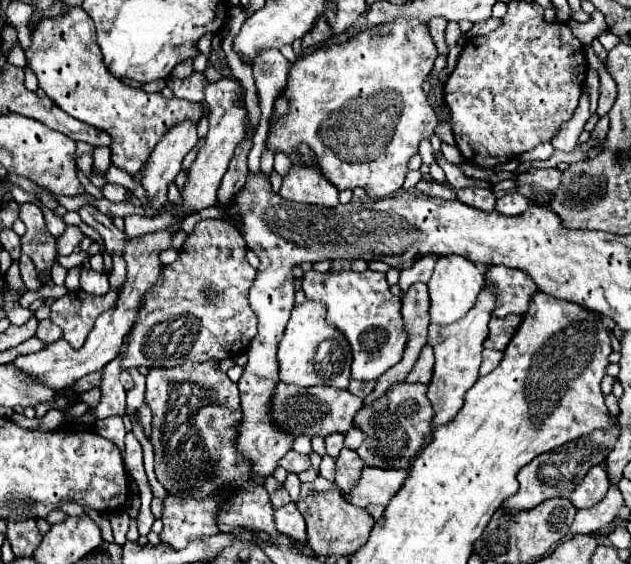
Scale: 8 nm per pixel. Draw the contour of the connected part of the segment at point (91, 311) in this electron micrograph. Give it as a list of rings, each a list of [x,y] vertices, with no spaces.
[[[111,288],[103,296],[93,296],[83,290],[69,292],[51,304],[51,322],[63,330],[63,338],[73,346],[81,348],[87,340],[95,318],[109,310],[117,300],[117,290]]]

